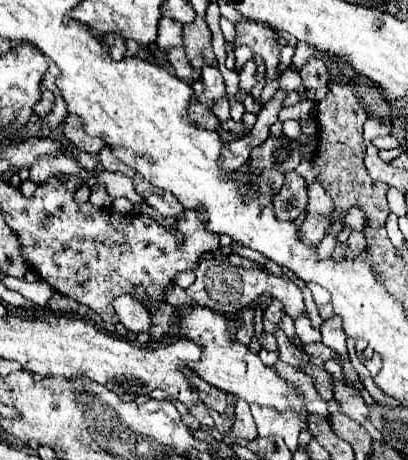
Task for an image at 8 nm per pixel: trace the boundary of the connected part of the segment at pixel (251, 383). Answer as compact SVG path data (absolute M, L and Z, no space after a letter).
M200 305L182 309L180 317L178 317L180 335L202 347L200 361L188 363L188 369L196 371L196 375L202 377L206 383L210 383L226 393L234 393L236 397L246 399L248 403L268 405L278 411L296 409L302 413L302 417L308 417L304 413L304 401L298 395L296 387L286 383L276 371L272 371L268 365L264 365L256 353L248 351L246 345L238 345L230 339L236 325L240 325L240 321L232 321L232 319L224 317L222 313L212 313L210 309L204 309Z

